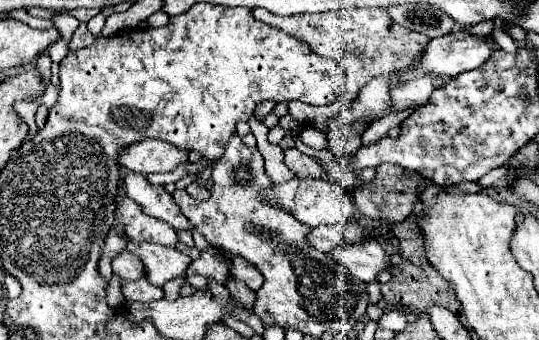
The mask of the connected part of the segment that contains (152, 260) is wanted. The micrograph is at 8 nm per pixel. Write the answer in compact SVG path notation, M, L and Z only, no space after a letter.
M127 235L127 251L135 253L145 263L145 279L157 287L163 287L169 279L181 277L191 259L173 247L153 243L133 243Z

